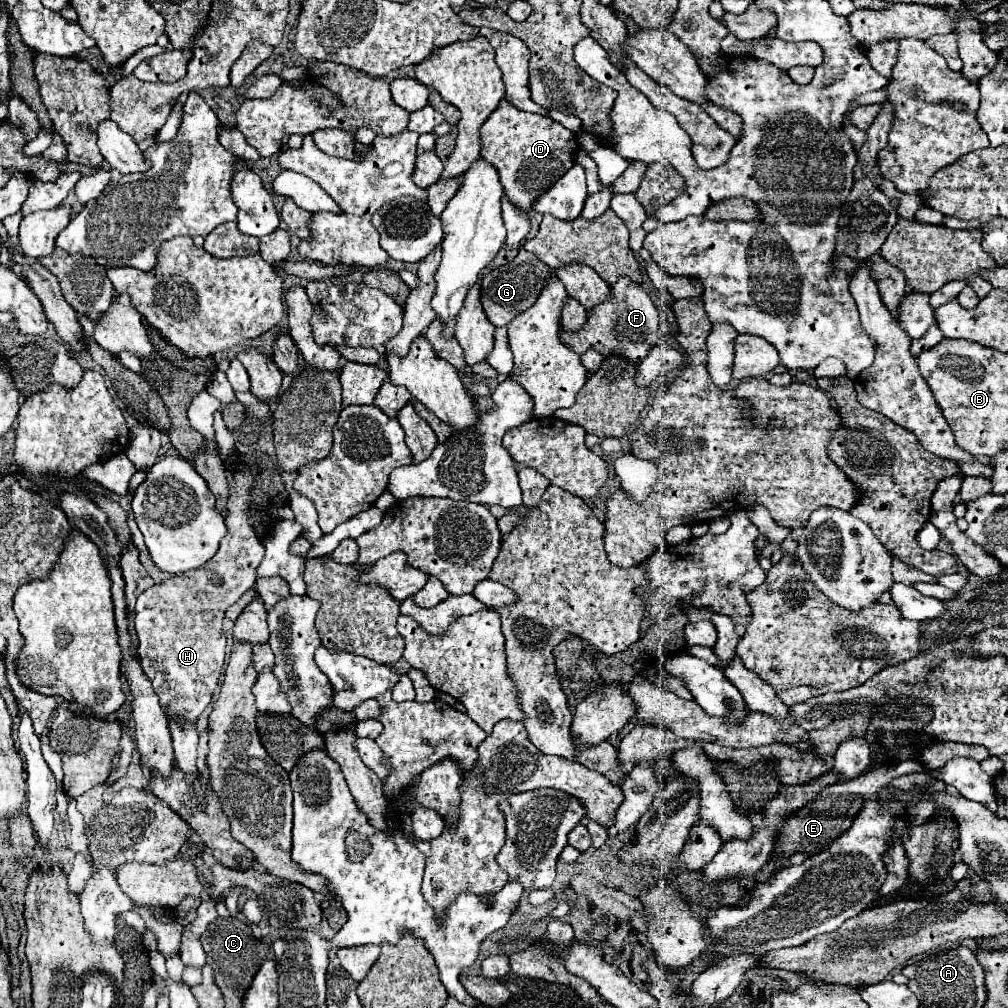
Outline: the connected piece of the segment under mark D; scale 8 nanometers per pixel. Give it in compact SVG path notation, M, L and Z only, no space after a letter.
M506 98L500 100L498 108L488 116L480 128L482 138L482 158L498 168L504 194L510 196L510 202L518 206L524 214L534 210L534 202L558 180L576 160L576 134L566 130L560 122L542 116L518 110Z

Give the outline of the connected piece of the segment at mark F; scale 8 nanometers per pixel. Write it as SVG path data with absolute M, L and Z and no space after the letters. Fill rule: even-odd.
M626 276L618 278L618 282L612 286L612 298L608 302L588 310L588 322L580 332L572 334L562 330L562 340L578 354L586 352L586 348L592 346L600 354L620 354L624 358L630 358L630 362L640 362L646 358L646 354L650 354L650 350L666 336L668 332L662 326L658 308L652 304L642 286L634 286L634 282Z

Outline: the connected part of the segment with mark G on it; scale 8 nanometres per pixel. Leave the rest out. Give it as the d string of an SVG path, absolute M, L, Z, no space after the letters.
M524 248L518 250L518 256L512 262L494 270L486 270L480 278L480 302L488 320L494 326L506 326L516 314L528 310L538 300L538 292L542 290L542 286L546 286L550 278L552 270Z

